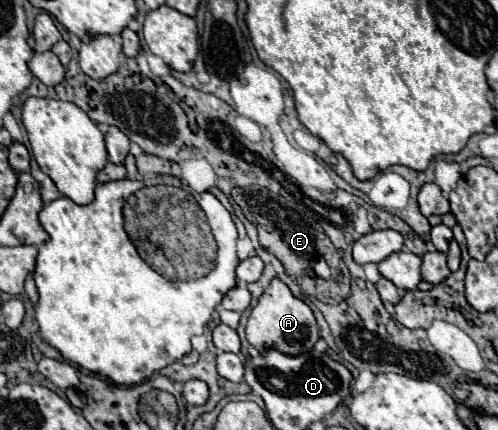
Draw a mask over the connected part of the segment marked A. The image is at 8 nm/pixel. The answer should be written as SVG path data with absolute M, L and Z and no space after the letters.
M273 279L249 315L247 339L259 351L263 351L265 345L271 345L287 355L299 355L313 349L315 341L319 339L319 327L309 305L297 299L281 279Z

